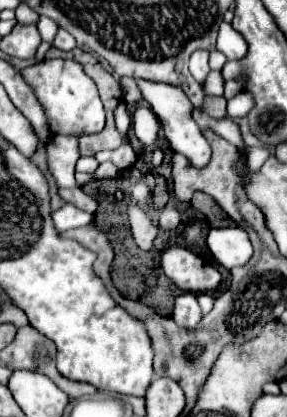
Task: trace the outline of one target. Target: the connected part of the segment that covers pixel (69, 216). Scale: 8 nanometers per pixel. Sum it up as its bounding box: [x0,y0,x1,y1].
[51,204,93,232]

